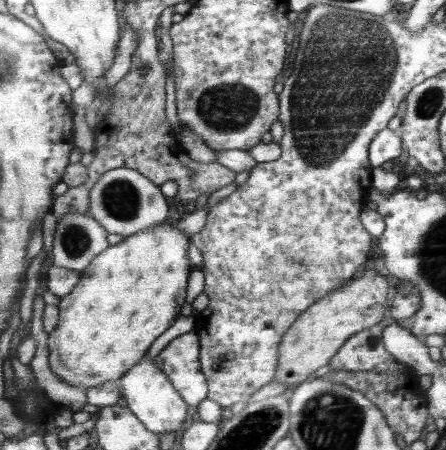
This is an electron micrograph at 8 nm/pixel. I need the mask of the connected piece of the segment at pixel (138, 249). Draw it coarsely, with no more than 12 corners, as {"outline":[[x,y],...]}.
{"outline":[[165,219],[101,251],[47,337],[65,385],[124,377],[185,305]]}

